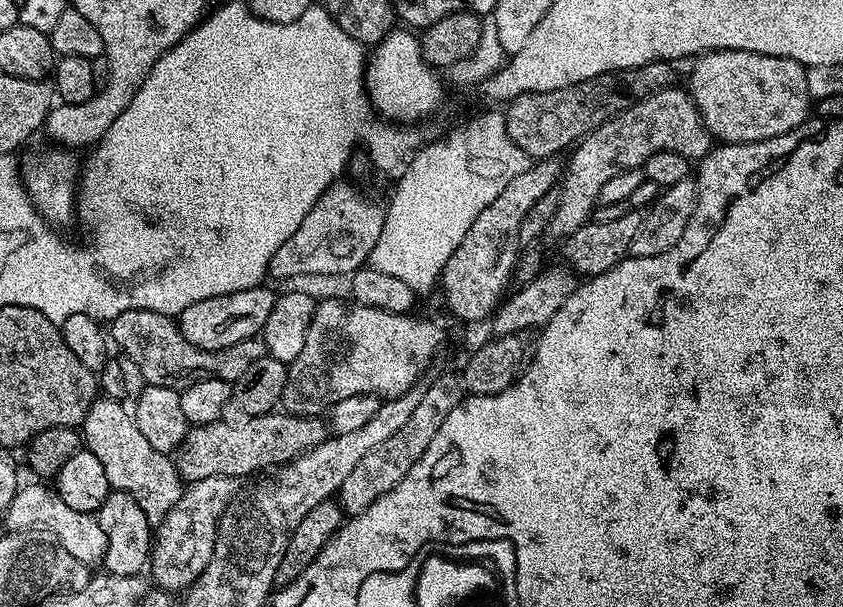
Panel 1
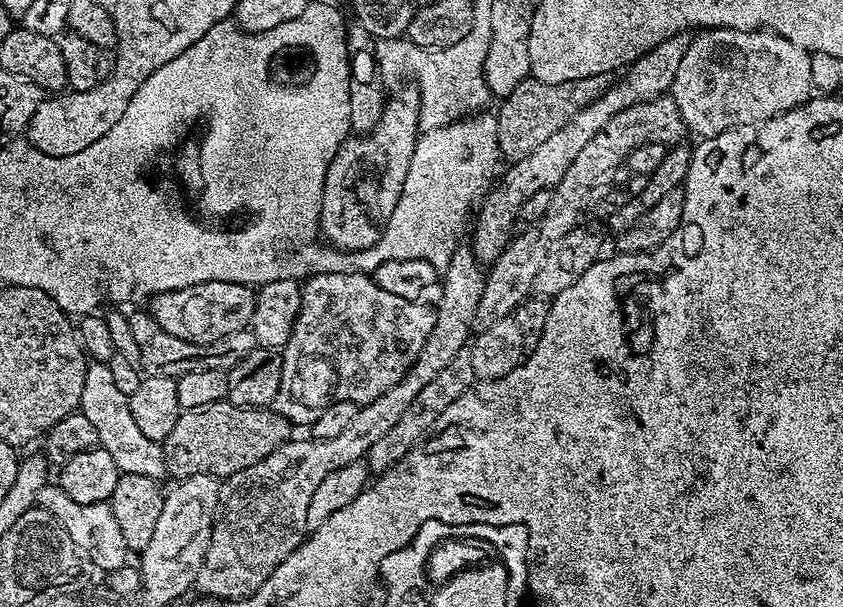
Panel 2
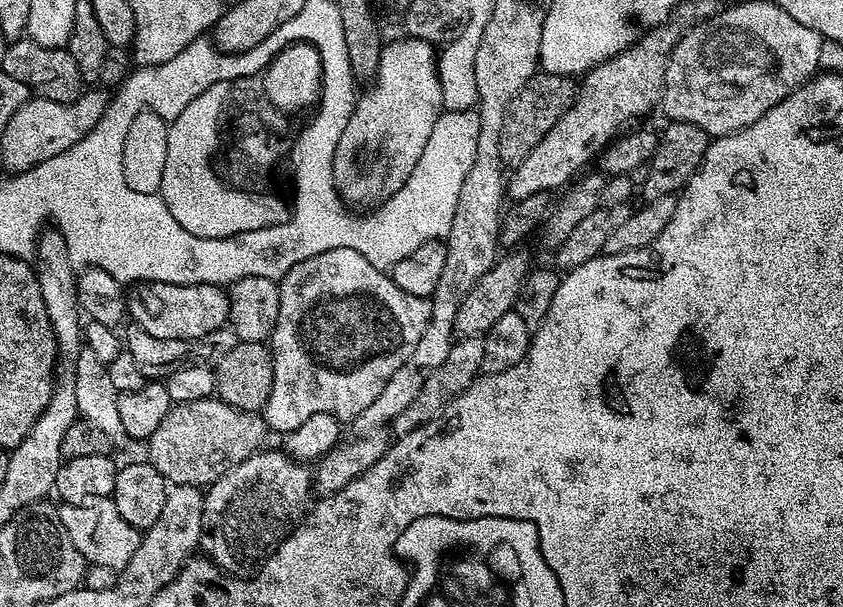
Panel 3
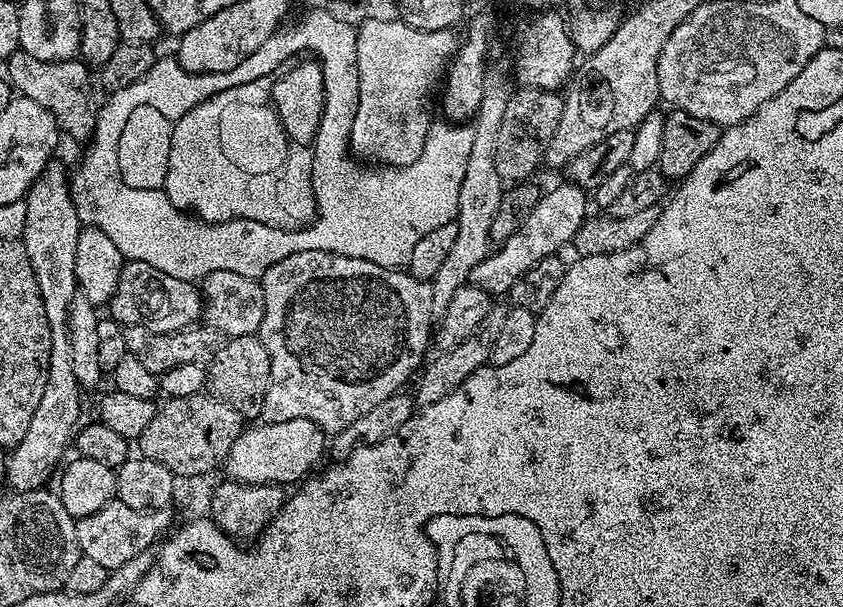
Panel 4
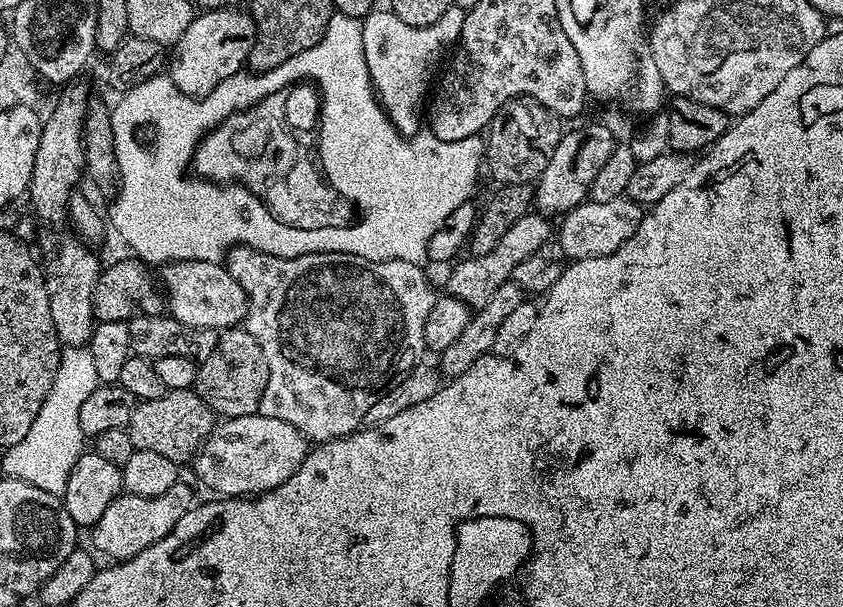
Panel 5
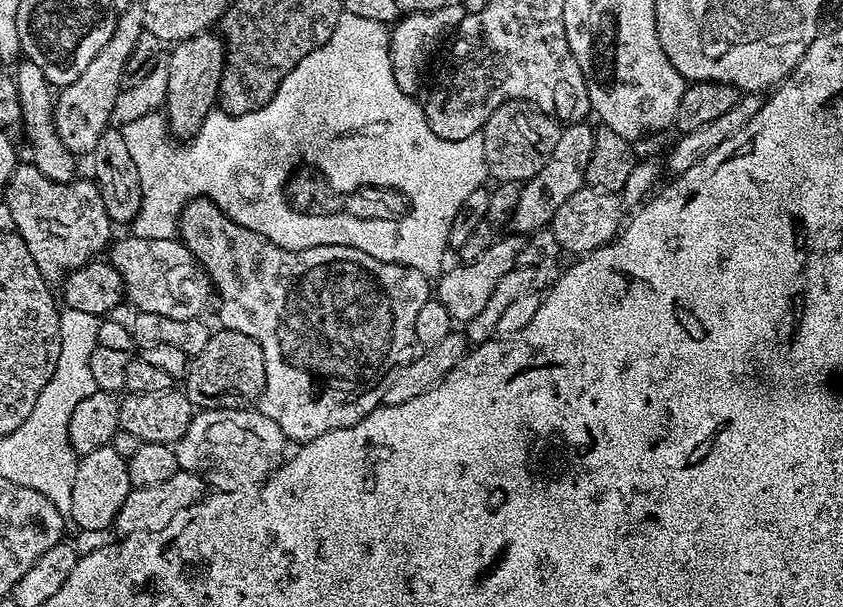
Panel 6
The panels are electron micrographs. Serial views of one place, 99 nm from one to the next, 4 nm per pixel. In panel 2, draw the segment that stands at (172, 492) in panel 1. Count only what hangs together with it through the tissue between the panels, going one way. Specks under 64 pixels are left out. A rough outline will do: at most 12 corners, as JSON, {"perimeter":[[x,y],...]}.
{"perimeter":[[109,365],[85,367],[79,415],[129,476],[159,477],[161,445],[130,418]]}

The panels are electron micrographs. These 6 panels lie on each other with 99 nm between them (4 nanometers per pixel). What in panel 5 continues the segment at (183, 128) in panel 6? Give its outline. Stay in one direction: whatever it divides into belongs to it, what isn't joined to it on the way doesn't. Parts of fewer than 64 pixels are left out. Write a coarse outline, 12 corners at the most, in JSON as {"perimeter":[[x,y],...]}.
{"perimeter":[[235,6],[201,11],[171,45],[182,94],[233,76],[255,33]]}

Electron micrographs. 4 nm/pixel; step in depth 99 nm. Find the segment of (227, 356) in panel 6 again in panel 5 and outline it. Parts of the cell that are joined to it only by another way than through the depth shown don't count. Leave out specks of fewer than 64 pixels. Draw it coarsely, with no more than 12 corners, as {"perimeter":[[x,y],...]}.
{"perimeter":[[247,328],[223,329],[194,390],[217,417],[254,416],[270,366]]}

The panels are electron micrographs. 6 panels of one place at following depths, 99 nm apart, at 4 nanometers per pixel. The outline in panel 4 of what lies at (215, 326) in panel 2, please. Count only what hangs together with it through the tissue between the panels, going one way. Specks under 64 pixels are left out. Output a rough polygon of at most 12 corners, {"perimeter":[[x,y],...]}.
{"perimeter":[[150,262],[123,265],[107,315],[151,332],[193,327],[202,292]]}

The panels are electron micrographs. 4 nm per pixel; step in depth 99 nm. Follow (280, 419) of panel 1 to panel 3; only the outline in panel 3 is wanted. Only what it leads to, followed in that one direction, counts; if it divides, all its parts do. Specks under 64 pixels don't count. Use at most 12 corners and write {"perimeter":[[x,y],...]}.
{"perimeter":[[173,404],[146,441],[169,485],[207,486],[261,451],[260,412]]}

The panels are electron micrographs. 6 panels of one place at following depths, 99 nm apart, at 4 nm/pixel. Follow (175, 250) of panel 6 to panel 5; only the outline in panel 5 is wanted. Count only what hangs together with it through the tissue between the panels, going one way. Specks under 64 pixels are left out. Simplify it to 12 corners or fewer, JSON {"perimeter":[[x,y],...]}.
{"perimeter":[[223,263],[163,265],[166,308],[178,322],[243,325],[246,292]]}

